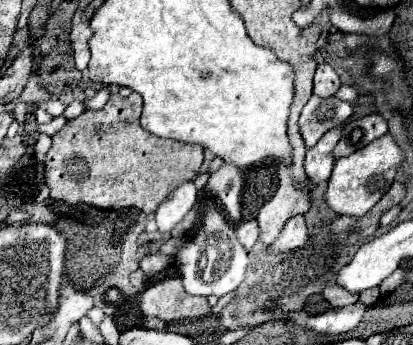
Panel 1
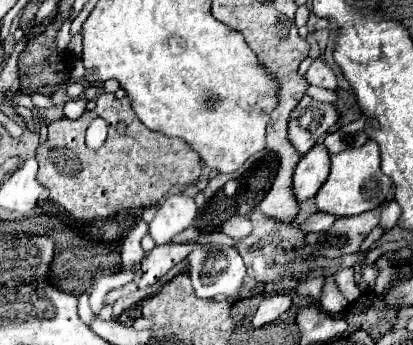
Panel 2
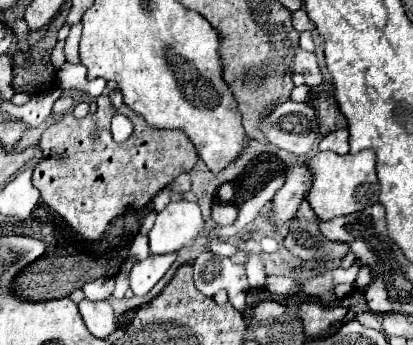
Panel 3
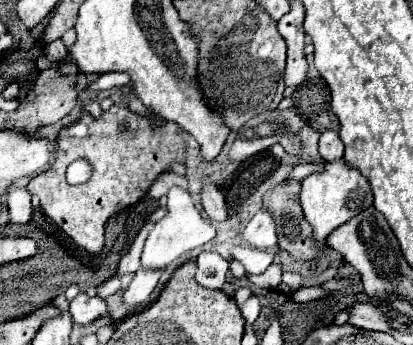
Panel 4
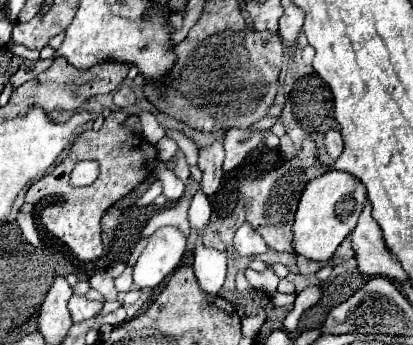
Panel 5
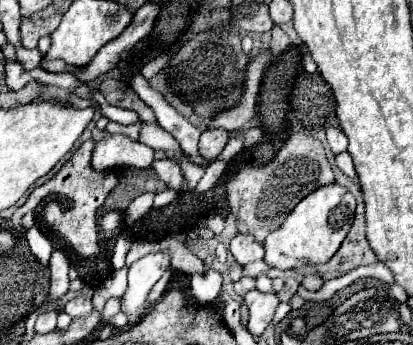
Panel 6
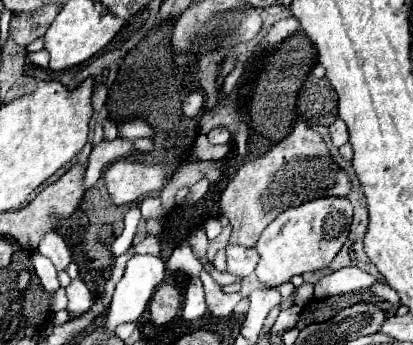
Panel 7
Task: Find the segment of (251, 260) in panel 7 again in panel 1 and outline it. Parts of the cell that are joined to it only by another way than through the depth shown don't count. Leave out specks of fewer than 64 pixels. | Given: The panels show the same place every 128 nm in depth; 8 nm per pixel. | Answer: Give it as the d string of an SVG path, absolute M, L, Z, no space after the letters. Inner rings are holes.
M344 124L332 128L330 132L326 132L320 142L310 148L306 152L306 162L304 162L304 168L306 168L306 176L312 184L320 184L324 180L330 178L332 174L332 168L334 168L334 156L332 156L332 150L334 146L338 144L340 140L340 134L342 134L342 128Z

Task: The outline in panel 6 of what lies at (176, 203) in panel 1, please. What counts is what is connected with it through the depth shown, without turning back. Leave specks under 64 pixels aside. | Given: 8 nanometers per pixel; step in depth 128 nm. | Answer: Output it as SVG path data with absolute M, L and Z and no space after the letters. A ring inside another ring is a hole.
M168 158L164 160L154 160L152 162L152 168L156 172L156 176L174 192L180 192L180 186L182 186L182 172L180 172L180 166ZM152 252L134 262L128 270L128 288L120 298L122 312L136 312L146 304L146 296L150 288L162 278L162 274L170 268L170 254Z

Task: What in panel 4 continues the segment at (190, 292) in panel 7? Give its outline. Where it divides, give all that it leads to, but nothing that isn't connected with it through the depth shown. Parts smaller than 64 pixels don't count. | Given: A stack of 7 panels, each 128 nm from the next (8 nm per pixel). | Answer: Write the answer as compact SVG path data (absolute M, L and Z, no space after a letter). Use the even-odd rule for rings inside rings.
M202 252L196 258L196 282L204 288L222 288L228 274L228 260L216 252Z

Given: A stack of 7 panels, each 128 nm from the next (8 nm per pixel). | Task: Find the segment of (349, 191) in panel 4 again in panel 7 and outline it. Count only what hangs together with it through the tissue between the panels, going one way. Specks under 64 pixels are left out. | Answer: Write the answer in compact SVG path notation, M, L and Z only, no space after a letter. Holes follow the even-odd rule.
M324 196L296 208L288 208L262 232L256 242L256 250L260 252L256 276L264 286L272 288L290 282L290 278L296 274L326 268L346 242L350 224L352 202L342 196Z

